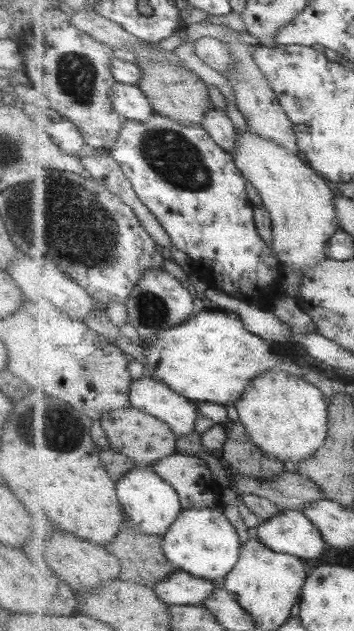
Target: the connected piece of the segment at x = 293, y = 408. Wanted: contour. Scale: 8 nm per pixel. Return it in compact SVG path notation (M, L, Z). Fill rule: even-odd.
M270 369L258 375L234 405L250 439L272 459L302 462L325 445L329 436L329 401L325 393L306 378L286 371Z

